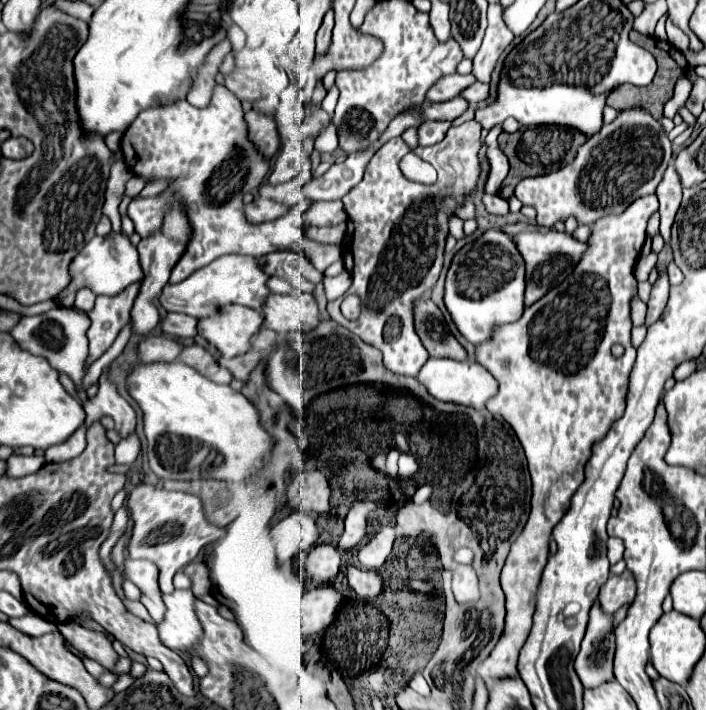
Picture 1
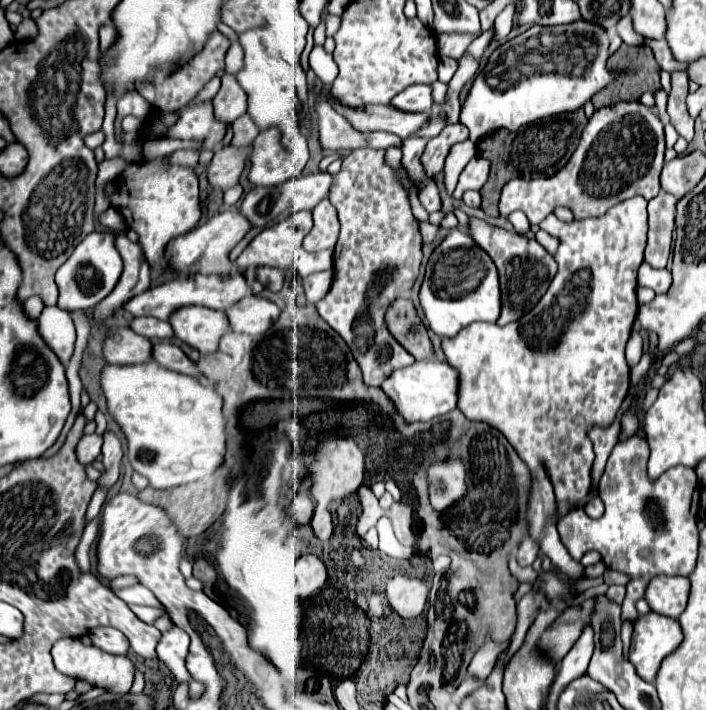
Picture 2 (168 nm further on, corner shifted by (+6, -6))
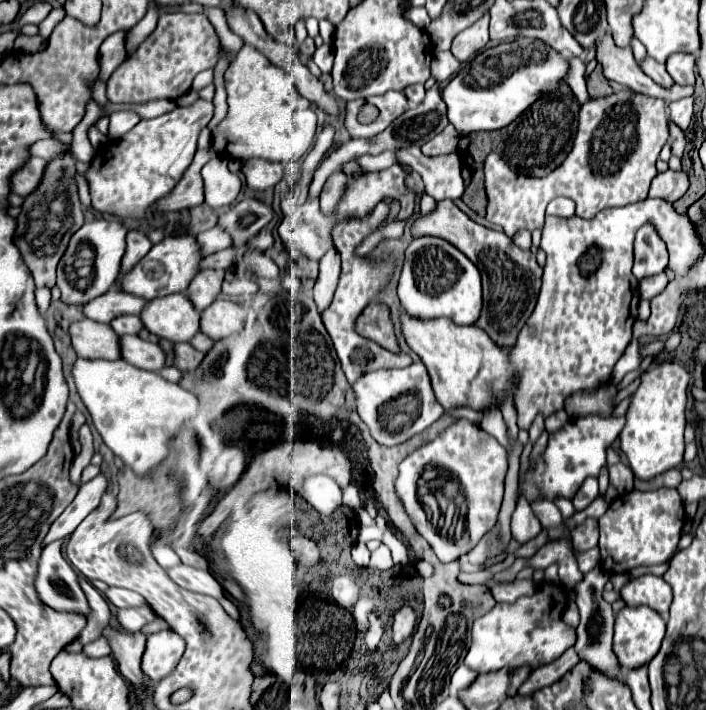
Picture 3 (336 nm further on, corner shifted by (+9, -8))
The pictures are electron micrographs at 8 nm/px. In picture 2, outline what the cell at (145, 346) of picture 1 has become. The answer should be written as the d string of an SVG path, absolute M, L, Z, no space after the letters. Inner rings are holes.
M128 327L114 329L104 341L104 359L114 365L134 365L152 361L152 341Z

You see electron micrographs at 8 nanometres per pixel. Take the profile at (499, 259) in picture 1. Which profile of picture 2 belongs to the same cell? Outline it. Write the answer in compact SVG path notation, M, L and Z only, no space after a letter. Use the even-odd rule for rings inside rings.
M452 229L430 257L430 269L432 277L426 273L420 289L420 305L432 331L440 337L456 337L466 325L476 321L498 321L498 313L502 309L498 269L494 261L490 261L490 255L474 245L474 239L468 233Z

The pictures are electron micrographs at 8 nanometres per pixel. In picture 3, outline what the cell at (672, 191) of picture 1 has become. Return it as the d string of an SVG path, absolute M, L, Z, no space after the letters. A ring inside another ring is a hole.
M651 225L637 231L635 237L635 265L633 275L641 281L663 273L667 267L667 247Z

